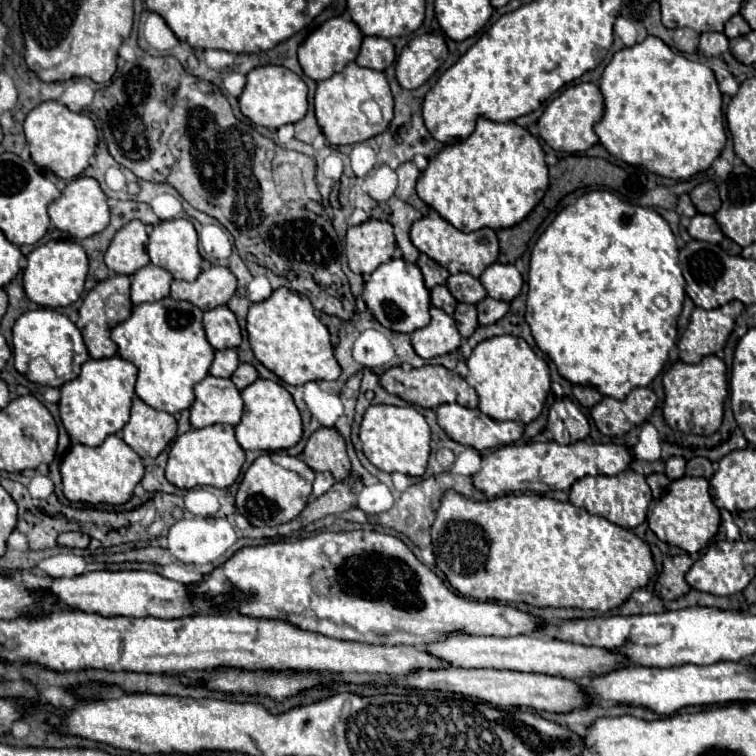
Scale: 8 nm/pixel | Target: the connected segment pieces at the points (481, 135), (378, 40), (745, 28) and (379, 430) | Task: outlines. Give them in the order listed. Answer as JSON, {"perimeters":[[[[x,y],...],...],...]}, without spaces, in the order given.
{"perimeters":[[[[480,117],[476,123],[476,131],[468,139],[446,145],[436,157],[430,159],[428,169],[422,171],[418,179],[416,191],[426,205],[430,205],[434,211],[438,211],[440,217],[444,217],[464,233],[482,227],[506,229],[518,225],[548,191],[548,165],[544,161],[542,145],[528,133],[528,129],[516,123],[494,123]]],[[[364,37],[362,41],[362,49],[356,57],[356,63],[360,67],[366,69],[374,69],[374,71],[384,71],[386,67],[390,67],[396,59],[394,53],[394,45],[388,39],[382,37]]],[[[734,15],[728,23],[726,23],[726,29],[724,29],[724,35],[728,35],[728,39],[734,39],[734,37],[740,37],[740,35],[748,35],[750,25],[744,21],[742,15]]],[[[370,405],[360,425],[360,439],[364,443],[366,459],[380,471],[400,471],[410,477],[424,475],[430,457],[430,427],[414,407]]]]}

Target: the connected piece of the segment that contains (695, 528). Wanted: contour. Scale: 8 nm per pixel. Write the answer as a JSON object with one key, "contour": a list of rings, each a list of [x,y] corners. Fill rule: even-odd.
{"contour":[[[682,477],[668,485],[666,495],[648,513],[648,525],[664,543],[676,545],[688,553],[698,553],[718,533],[720,511],[712,503],[710,483],[704,477]]]}

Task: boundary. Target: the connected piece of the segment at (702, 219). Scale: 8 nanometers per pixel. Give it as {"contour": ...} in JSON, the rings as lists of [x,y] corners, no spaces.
{"contour":[[[698,213],[696,217],[690,219],[688,233],[690,233],[690,237],[694,237],[698,241],[708,241],[708,243],[722,243],[722,239],[724,239],[716,219],[712,215],[704,215],[704,213]]]}

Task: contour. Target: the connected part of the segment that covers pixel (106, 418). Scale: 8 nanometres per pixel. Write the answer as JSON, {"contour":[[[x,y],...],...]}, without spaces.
{"contour":[[[114,355],[110,359],[88,359],[82,365],[82,373],[60,387],[60,419],[70,435],[70,439],[98,447],[104,439],[116,431],[120,431],[130,419],[130,405],[134,397],[134,383],[136,383],[138,369],[134,363]]]}

